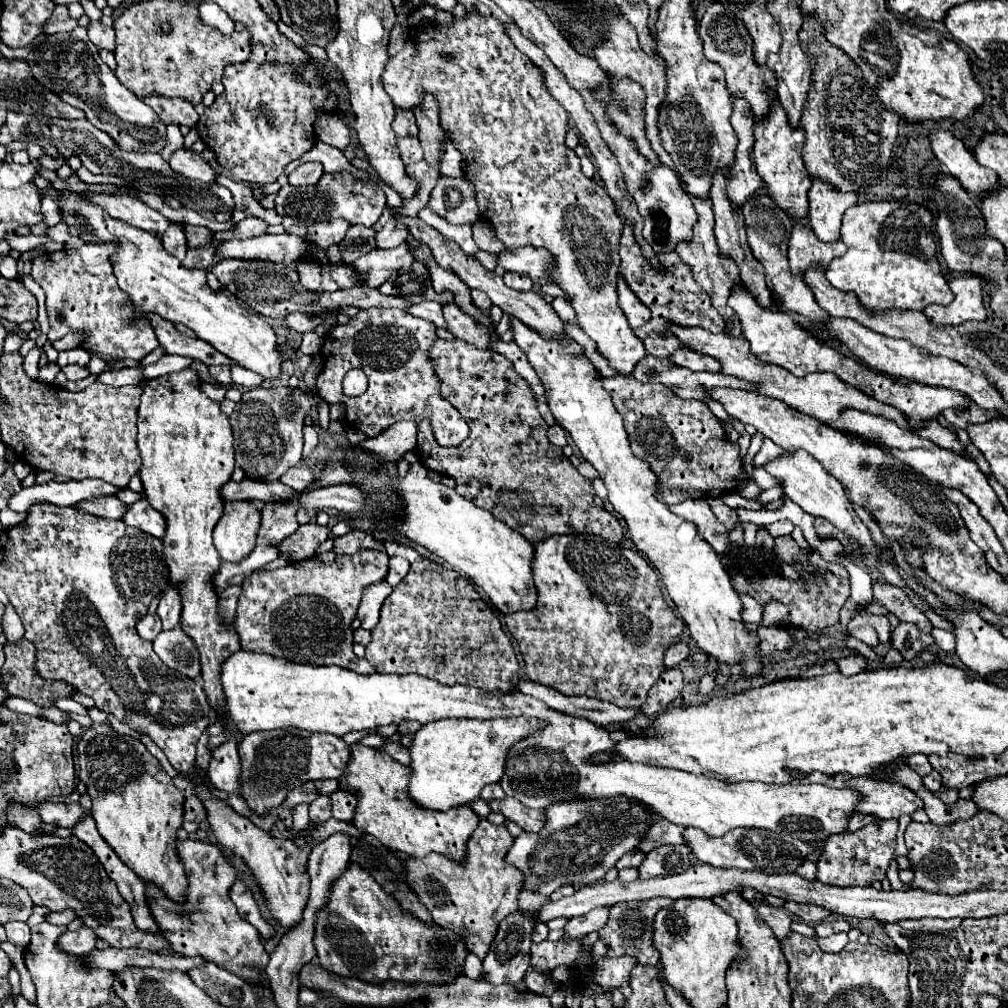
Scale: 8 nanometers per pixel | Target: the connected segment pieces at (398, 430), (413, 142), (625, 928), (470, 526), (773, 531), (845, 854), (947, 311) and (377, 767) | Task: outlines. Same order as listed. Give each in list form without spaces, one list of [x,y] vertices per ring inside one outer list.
[[[396,422],[378,438],[368,438],[356,448],[362,448],[366,452],[372,452],[378,456],[378,464],[396,462],[400,460],[408,450],[414,450],[416,446],[416,426],[414,422]]]
[[[398,138],[398,150],[404,164],[422,160],[422,148],[420,148],[418,138]]]
[[[652,898],[652,900],[638,900],[638,902],[620,902],[618,906],[610,908],[610,922],[600,930],[600,940],[608,944],[608,956],[634,956],[640,964],[658,966],[660,954],[652,944],[654,934],[654,916],[660,908],[670,906],[674,900],[670,898]]]
[[[420,462],[410,464],[406,478],[398,484],[402,500],[406,502],[404,518],[388,518],[386,522],[452,564],[464,576],[470,576],[502,614],[532,610],[536,606],[536,588],[532,580],[534,546],[526,542],[522,534],[514,534],[506,524],[498,522],[490,512],[474,506],[454,488],[448,488],[426,474],[428,470]]]
[[[780,520],[780,522],[774,522],[774,524],[766,524],[766,526],[760,526],[764,530],[768,530],[770,536],[778,538],[782,534],[790,534],[794,530],[794,524],[792,522],[786,522],[786,520]]]
[[[876,820],[856,832],[830,836],[826,840],[822,858],[818,862],[816,880],[834,886],[870,886],[876,880],[882,882],[886,876],[886,868],[896,858],[894,856],[896,832],[898,832],[898,820],[882,820],[882,822]]]
[[[964,276],[950,282],[956,294],[954,302],[948,306],[928,306],[924,310],[926,318],[936,326],[958,326],[966,320],[986,320],[984,308],[984,284],[980,276]]]
[[[358,742],[352,744],[350,750],[350,766],[340,778],[340,788],[358,798],[356,814],[352,820],[358,830],[374,834],[382,844],[414,858],[424,858],[432,852],[442,854],[454,862],[462,862],[466,858],[466,842],[480,822],[470,806],[456,806],[446,814],[434,814],[434,810],[418,810],[418,806],[414,806],[410,798],[406,798],[404,790],[410,770],[394,762],[388,754],[382,754]]]

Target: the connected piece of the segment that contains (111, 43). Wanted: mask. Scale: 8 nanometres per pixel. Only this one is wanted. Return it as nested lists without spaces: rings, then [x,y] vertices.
[[[90,22],[88,34],[90,34],[90,40],[92,40],[98,48],[104,48],[104,50],[114,52],[116,40],[114,40],[114,28],[112,28],[112,26],[102,26],[100,22]]]

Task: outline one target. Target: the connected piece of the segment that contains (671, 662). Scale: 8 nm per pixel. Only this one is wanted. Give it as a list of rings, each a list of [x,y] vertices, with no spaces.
[[[676,642],[674,646],[670,646],[670,650],[666,650],[666,660],[664,660],[664,662],[666,662],[668,668],[674,668],[674,666],[680,664],[682,660],[686,660],[688,654],[690,654],[688,644],[684,644],[684,642]]]

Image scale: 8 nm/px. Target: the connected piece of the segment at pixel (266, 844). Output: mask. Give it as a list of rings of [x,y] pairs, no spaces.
[[[196,784],[196,792],[208,810],[208,824],[210,824],[214,836],[218,838],[218,842],[224,848],[228,848],[234,854],[244,858],[244,862],[256,876],[256,882],[260,884],[260,888],[266,896],[268,910],[272,912],[274,918],[280,920],[280,924],[284,926],[284,932],[290,930],[290,926],[294,926],[298,922],[298,918],[302,918],[302,910],[304,910],[306,898],[308,898],[308,886],[310,886],[310,878],[306,872],[308,850],[296,846],[290,838],[286,838],[286,840],[272,838],[268,832],[264,832],[256,824],[252,824],[248,818],[236,814],[228,804],[214,798],[206,786]]]

